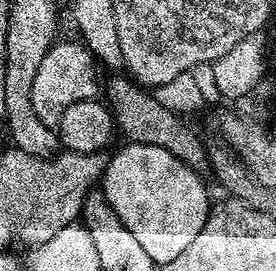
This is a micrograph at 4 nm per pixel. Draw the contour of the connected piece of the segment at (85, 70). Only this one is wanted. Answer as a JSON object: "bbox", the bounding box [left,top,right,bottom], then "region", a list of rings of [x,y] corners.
{"bbox":[31,42,98,128],"region":[[[54,42],[43,57],[38,73],[35,74],[34,84],[31,86],[31,105],[34,106],[39,121],[43,121],[43,125],[56,128],[58,121],[63,117],[63,109],[67,109],[67,105],[75,105],[75,101],[98,98],[98,60],[84,42],[76,42]]]}

